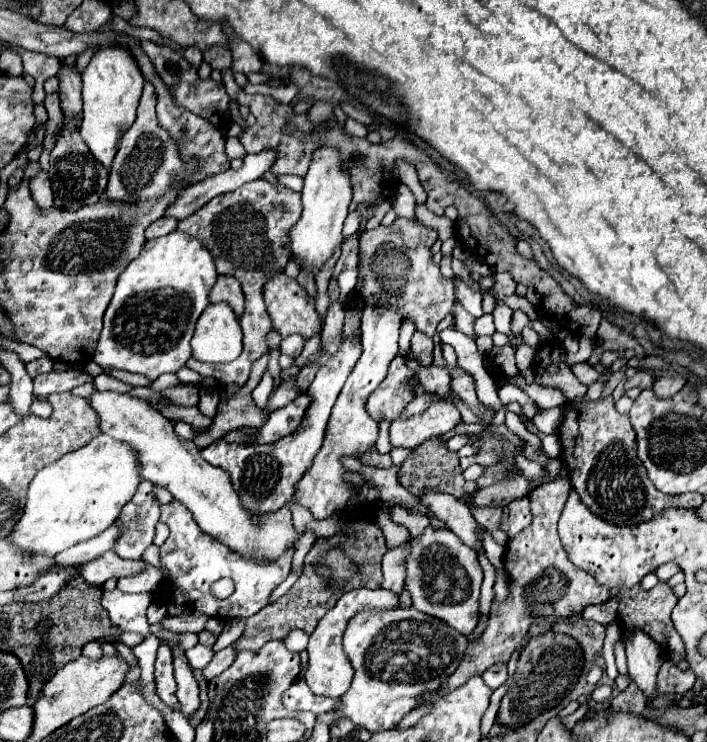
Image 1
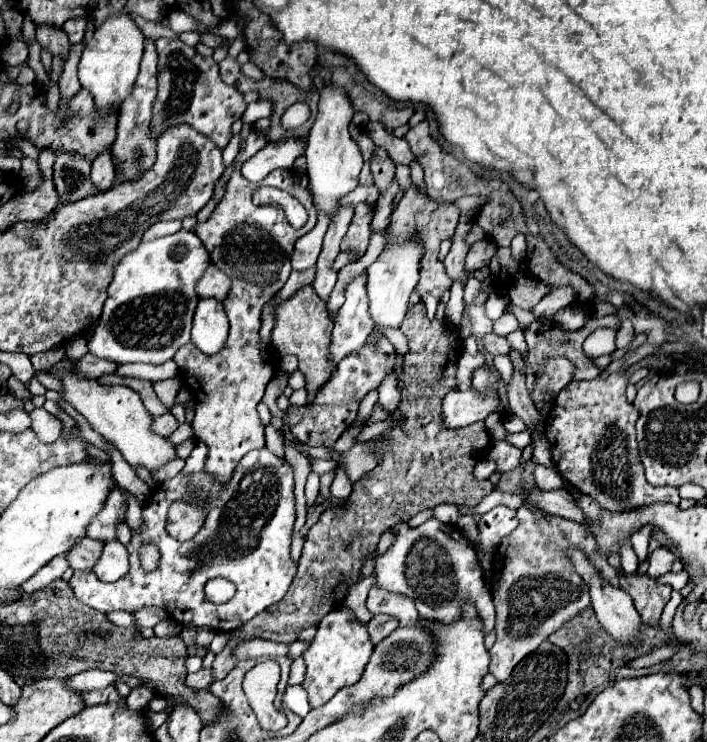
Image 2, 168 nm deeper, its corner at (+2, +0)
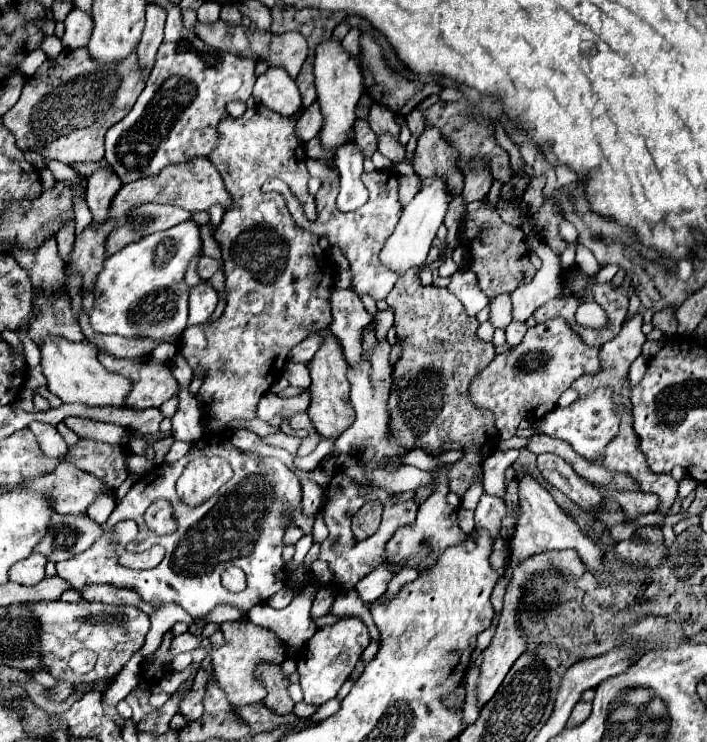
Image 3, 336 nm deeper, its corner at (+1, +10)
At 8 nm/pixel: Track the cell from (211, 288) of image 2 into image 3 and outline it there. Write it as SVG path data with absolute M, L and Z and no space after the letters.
M201 256L199 264L197 264L197 276L201 280L209 280L217 270L219 270L219 262L217 260L213 260L209 256Z

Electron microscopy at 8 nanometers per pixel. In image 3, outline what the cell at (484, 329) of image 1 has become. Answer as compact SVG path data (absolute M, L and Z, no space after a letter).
M539 237L527 238L528 250L542 261L535 278L511 292L513 320L525 322L539 306L559 296L559 256Z

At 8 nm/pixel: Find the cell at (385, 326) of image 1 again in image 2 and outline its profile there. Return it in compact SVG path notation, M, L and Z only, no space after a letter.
M404 242L396 244L390 250L384 250L378 260L368 268L368 312L374 322L374 330L368 336L368 346L376 348L378 340L384 338L382 328L398 328L406 316L408 310L408 298L418 284L418 272L420 272L420 258L422 258L422 246L418 242Z

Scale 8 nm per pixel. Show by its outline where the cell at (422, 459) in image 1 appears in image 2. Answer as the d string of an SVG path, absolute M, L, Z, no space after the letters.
M422 302L414 308L408 308L400 330L410 344L410 352L404 358L404 376L398 380L402 404L398 406L396 414L402 414L404 420L386 432L386 438L392 440L386 446L378 466L354 484L346 504L324 510L320 520L310 528L298 560L298 572L286 596L278 604L266 608L266 612L254 616L254 620L242 624L236 630L238 638L228 640L226 648L216 654L212 664L214 680L222 680L222 676L234 668L236 656L232 650L238 644L260 638L264 632L302 632L310 626L316 626L328 612L338 608L346 600L348 590L362 580L360 572L366 556L374 552L384 530L438 504L476 506L494 490L488 480L478 482L472 476L476 454L490 446L490 436L484 422L470 424L462 430L446 430L438 416L442 396L450 390L456 390L456 362L462 352L460 336L450 330L446 322L430 322Z

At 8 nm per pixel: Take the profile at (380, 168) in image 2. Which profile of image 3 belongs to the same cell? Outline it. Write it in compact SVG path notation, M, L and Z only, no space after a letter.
M377 102L371 106L371 114L369 114L369 122L371 122L371 128L381 134L381 132L389 132L393 136L399 134L399 126L395 122L395 114L383 106L379 106Z

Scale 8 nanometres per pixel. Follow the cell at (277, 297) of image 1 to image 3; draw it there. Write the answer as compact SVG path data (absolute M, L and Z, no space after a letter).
M333 334L327 336L327 340L323 342L323 346L319 348L319 352L315 354L315 358L307 364L309 372L311 372L311 406L309 406L309 418L313 428L317 430L319 436L323 438L339 438L341 432L345 432L353 420L355 420L355 410L349 402L349 382L347 382L347 360L343 358L343 350L339 350L339 346L335 346L335 338Z

